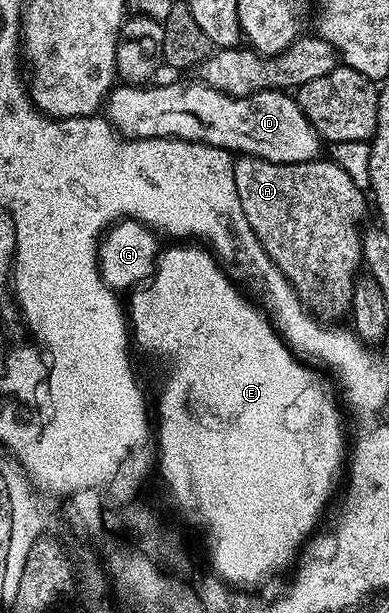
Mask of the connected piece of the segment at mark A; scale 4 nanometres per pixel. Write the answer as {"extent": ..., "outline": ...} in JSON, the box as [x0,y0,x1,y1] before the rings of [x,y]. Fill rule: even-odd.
{"extent":[232,155,368,319],"outline":[[[242,155],[233,162],[232,176],[236,183],[236,195],[240,195],[240,207],[244,207],[244,215],[248,215],[248,227],[252,227],[252,231],[256,231],[256,239],[260,239],[260,243],[264,247],[264,251],[272,259],[272,263],[276,267],[280,267],[280,271],[284,271],[284,275],[290,281],[290,286],[298,293],[298,298],[301,299],[303,305],[322,319],[338,319],[334,317],[340,316],[341,313],[343,315],[349,314],[352,295],[354,294],[354,279],[359,276],[360,270],[364,265],[362,259],[363,230],[361,228],[358,229],[358,224],[366,217],[366,205],[368,209],[367,194],[364,189],[364,194],[362,194],[361,187],[350,178],[349,171],[341,169],[336,162],[325,161],[325,159],[281,165],[280,163],[268,163],[259,157]]]}

